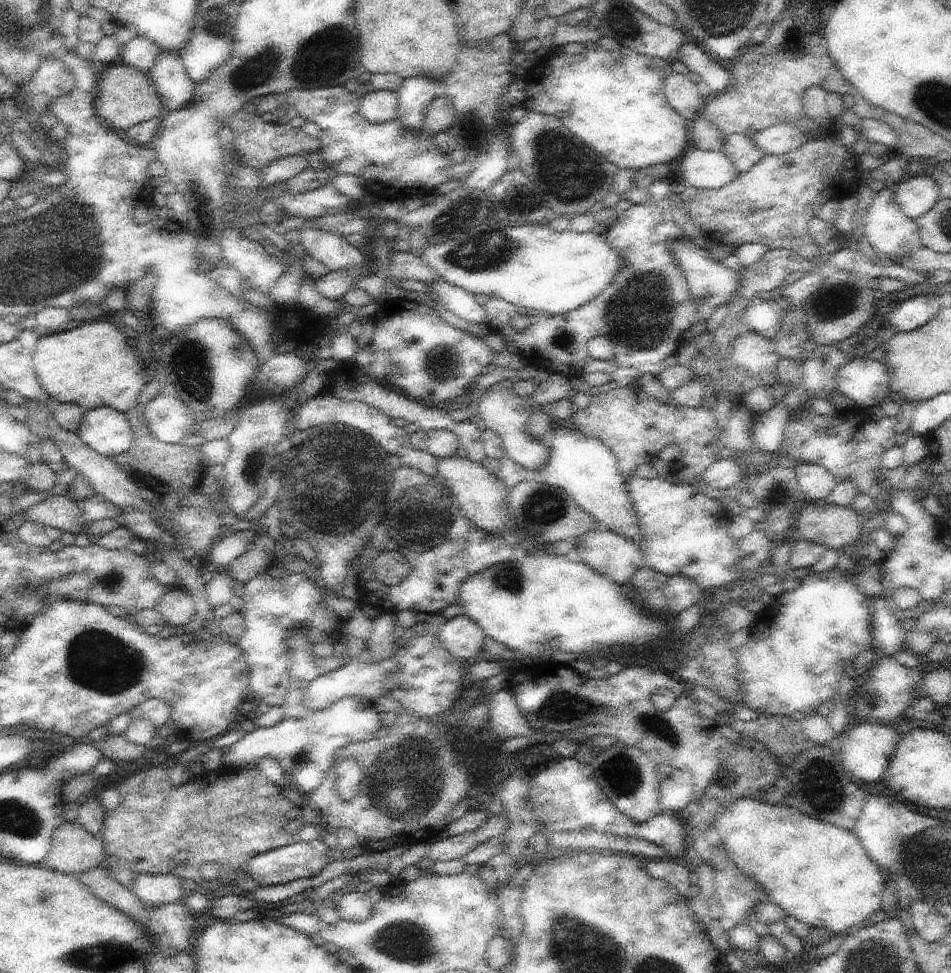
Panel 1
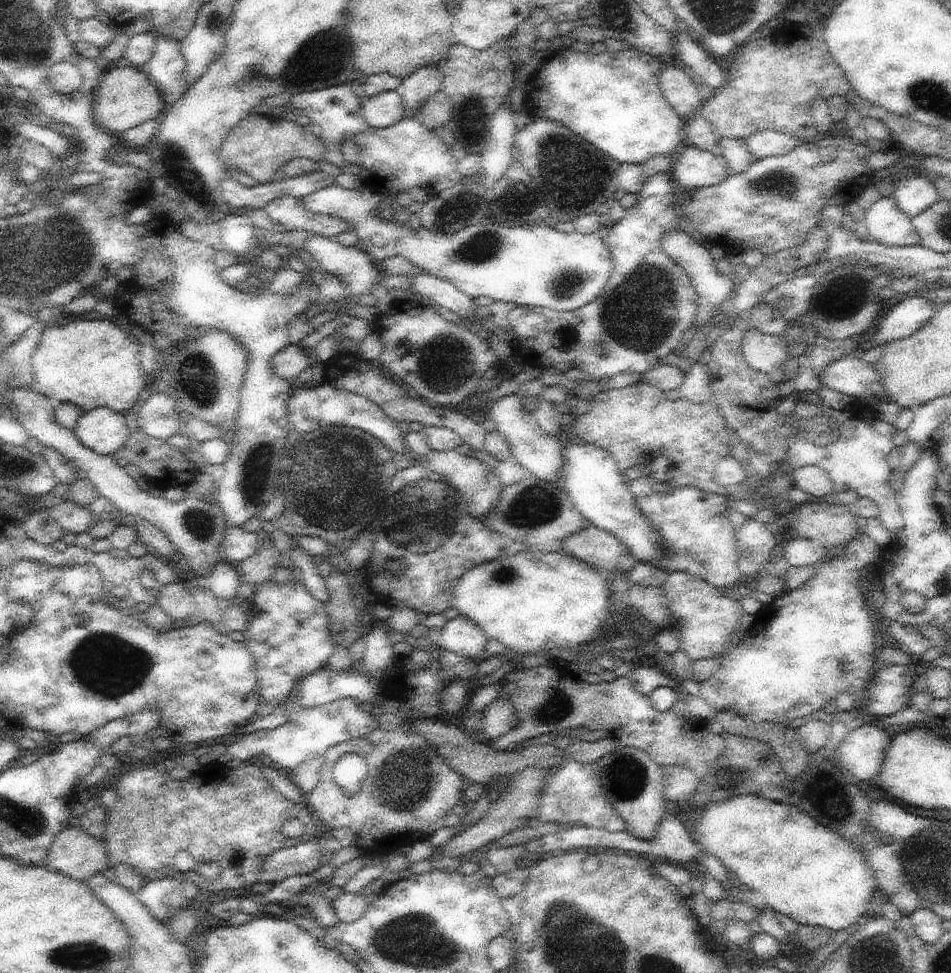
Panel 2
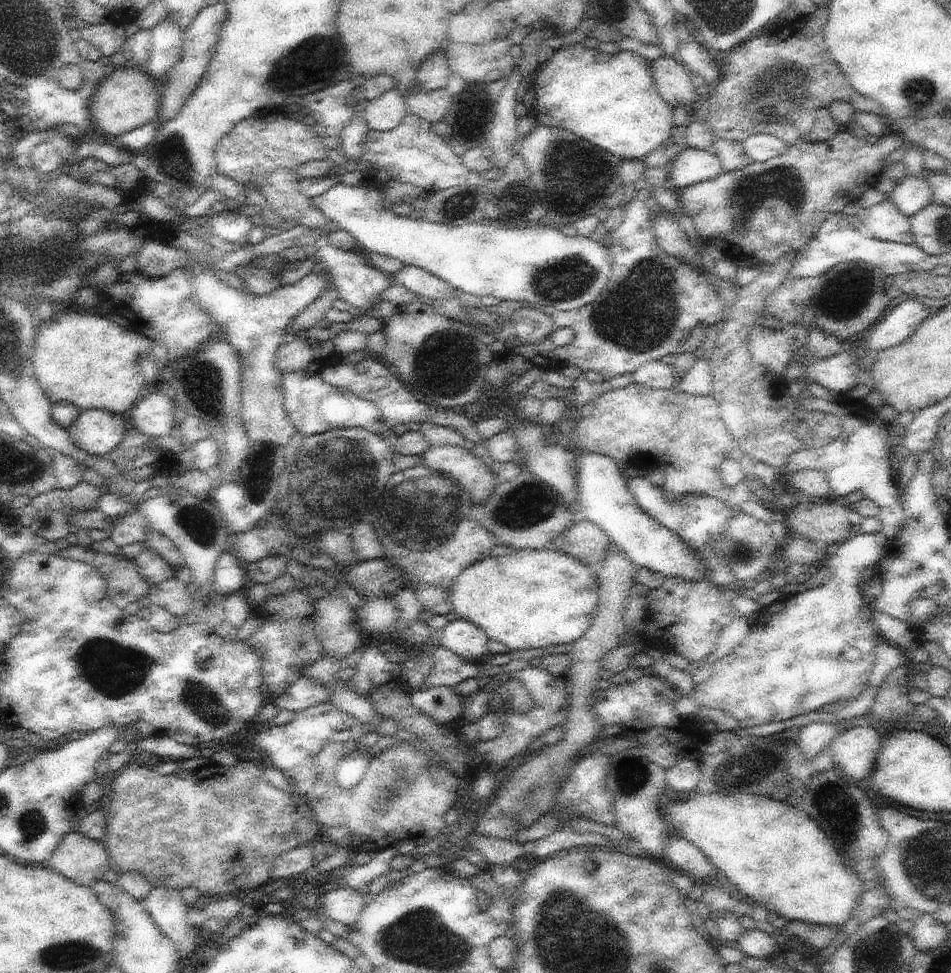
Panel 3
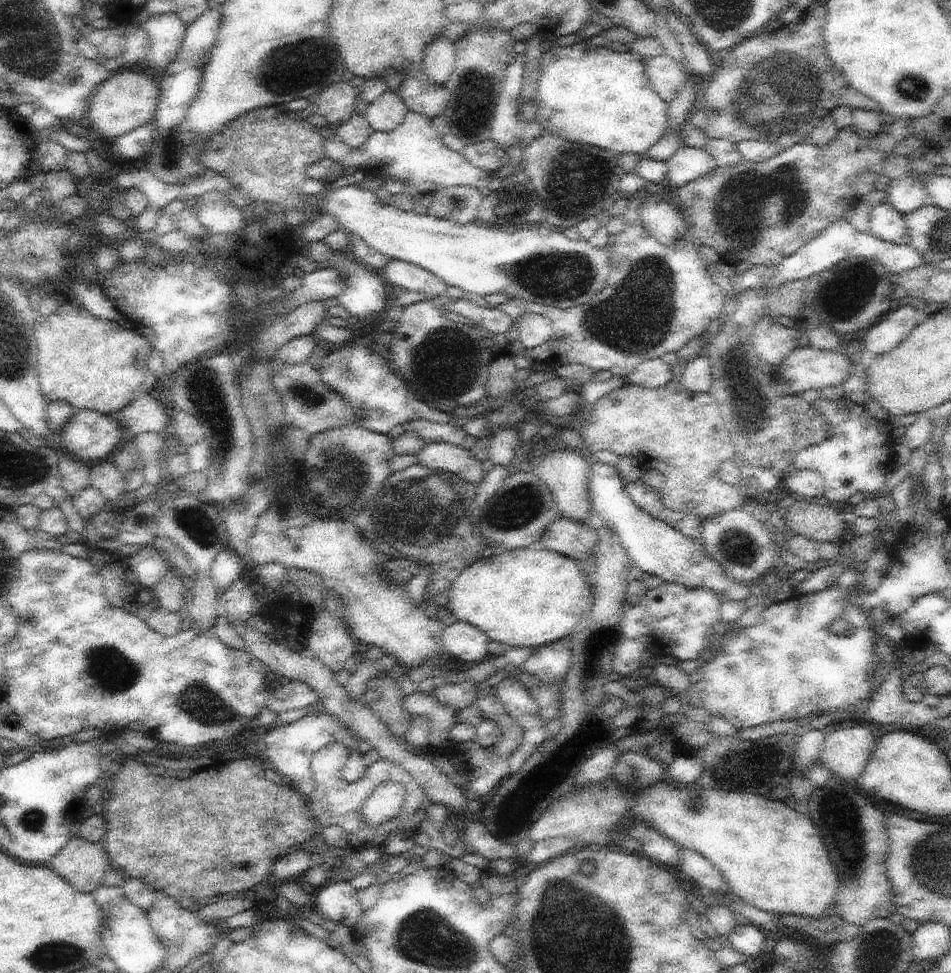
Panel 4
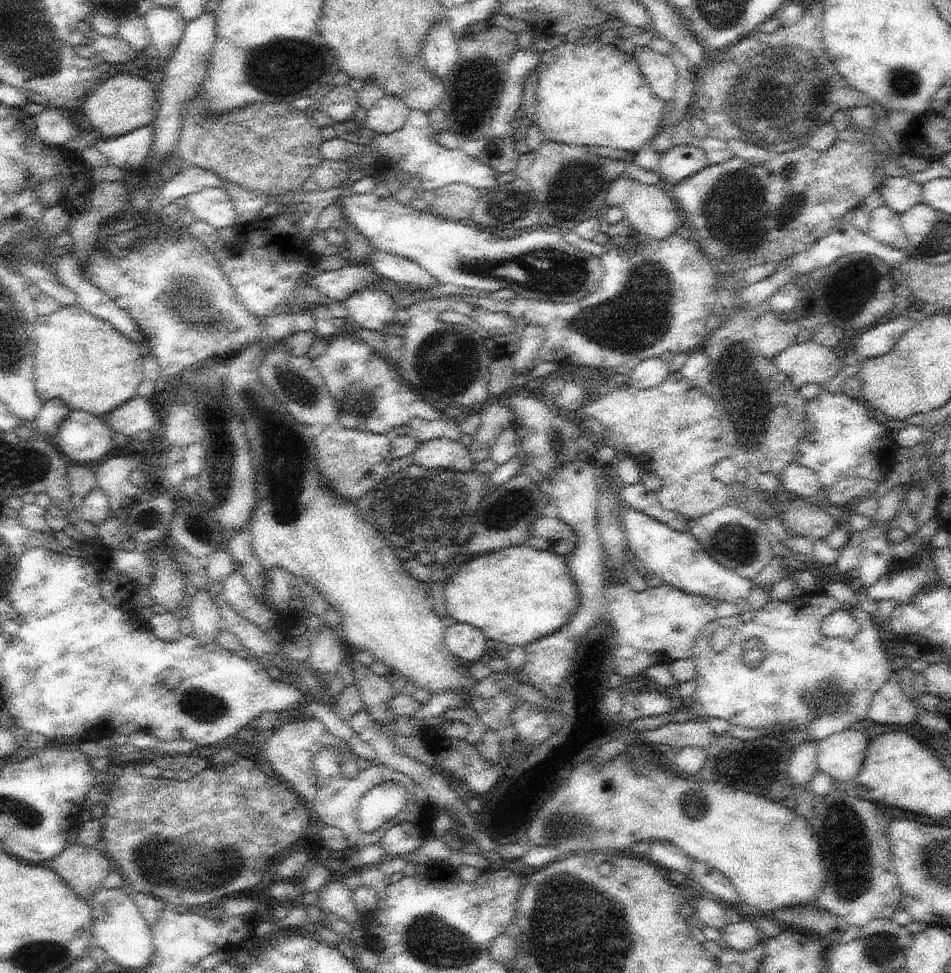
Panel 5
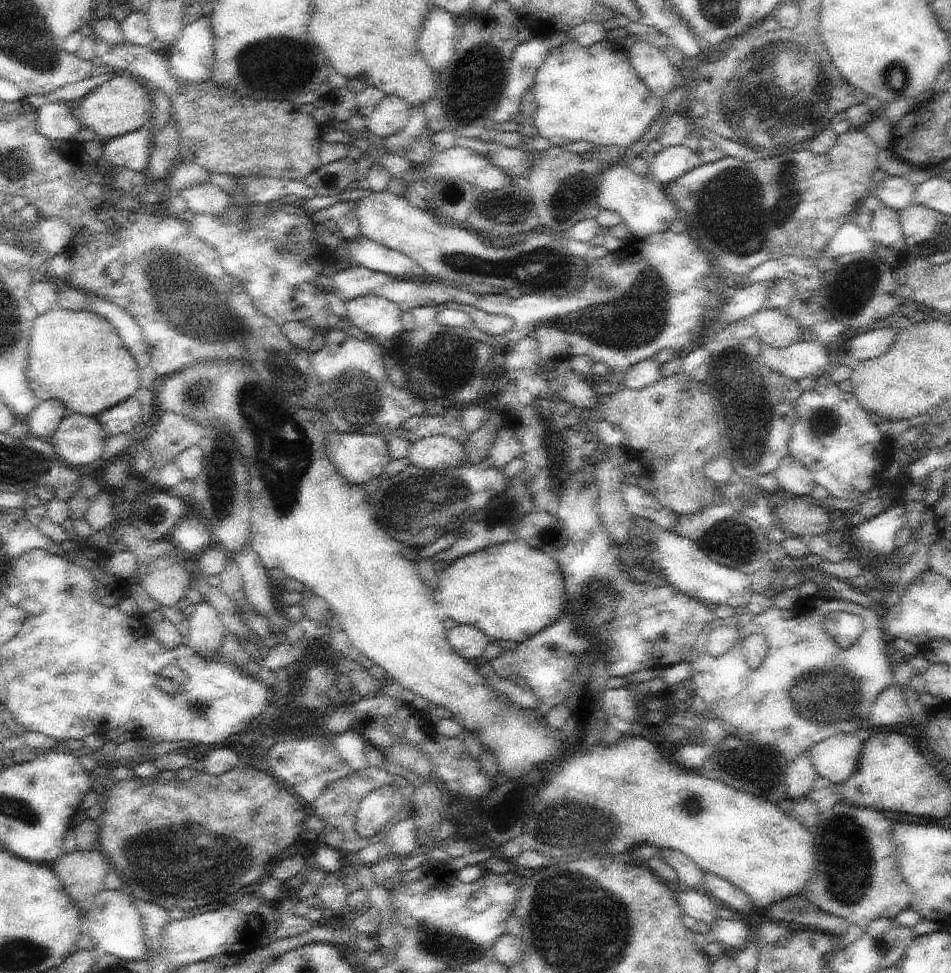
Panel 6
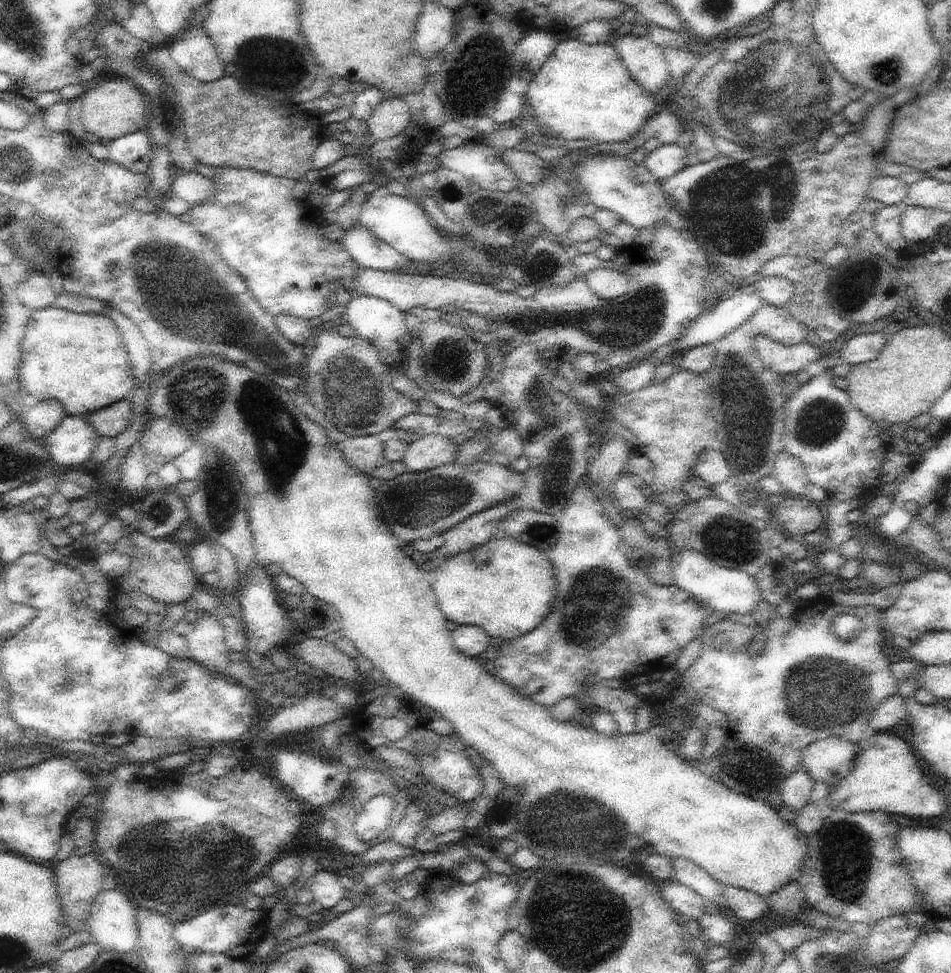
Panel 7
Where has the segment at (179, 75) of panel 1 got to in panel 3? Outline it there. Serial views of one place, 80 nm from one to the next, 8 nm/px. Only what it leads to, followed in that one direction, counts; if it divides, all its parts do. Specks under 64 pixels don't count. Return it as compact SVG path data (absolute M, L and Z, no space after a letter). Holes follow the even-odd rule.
M170 14L170 17L160 21L149 31L153 47L150 58L145 64L145 70L161 83L180 62L185 30Z

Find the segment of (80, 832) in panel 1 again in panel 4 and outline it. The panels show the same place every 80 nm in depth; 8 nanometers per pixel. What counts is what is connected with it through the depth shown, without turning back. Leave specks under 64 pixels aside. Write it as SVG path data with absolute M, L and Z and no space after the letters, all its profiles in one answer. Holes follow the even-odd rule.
M78 834L48 865L76 890L92 894L102 885L106 872L114 867L103 844L84 840Z

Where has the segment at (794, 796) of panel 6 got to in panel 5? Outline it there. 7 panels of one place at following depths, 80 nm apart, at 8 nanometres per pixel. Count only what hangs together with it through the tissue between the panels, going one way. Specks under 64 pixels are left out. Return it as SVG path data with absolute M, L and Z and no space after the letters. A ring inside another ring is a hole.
M804 741L795 748L789 762L790 778L794 788L810 786L812 779L819 773L817 746L818 741Z

